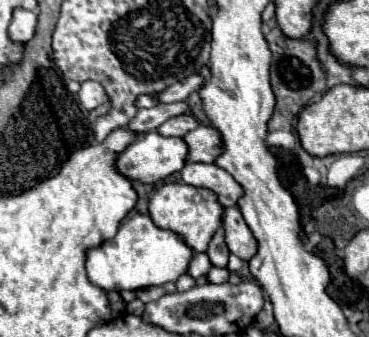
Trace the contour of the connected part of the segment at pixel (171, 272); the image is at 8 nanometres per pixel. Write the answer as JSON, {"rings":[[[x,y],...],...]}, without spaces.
{"rings":[[[134,214],[120,224],[112,242],[106,240],[86,252],[86,272],[88,280],[106,292],[140,290],[148,286],[162,286],[164,282],[176,282],[178,276],[186,274],[190,258],[192,250],[188,250],[188,246],[180,242],[176,234],[158,228],[150,216]]]}

